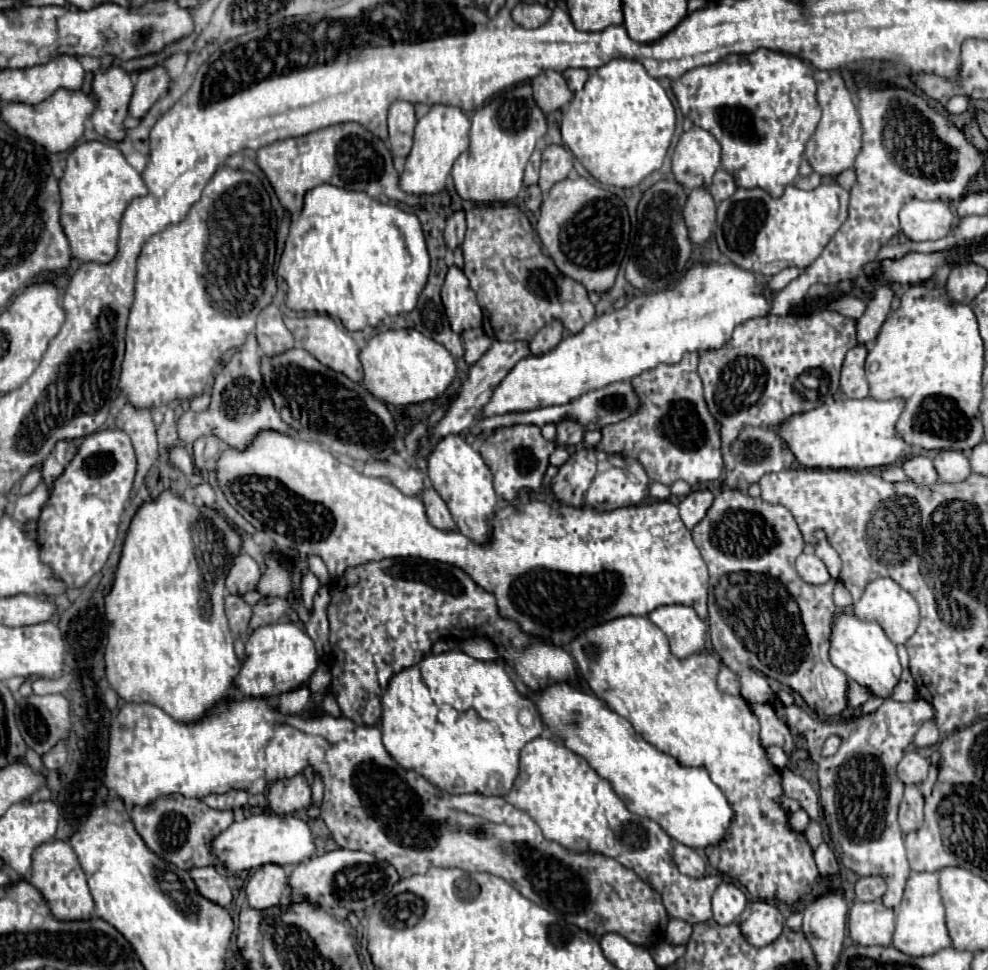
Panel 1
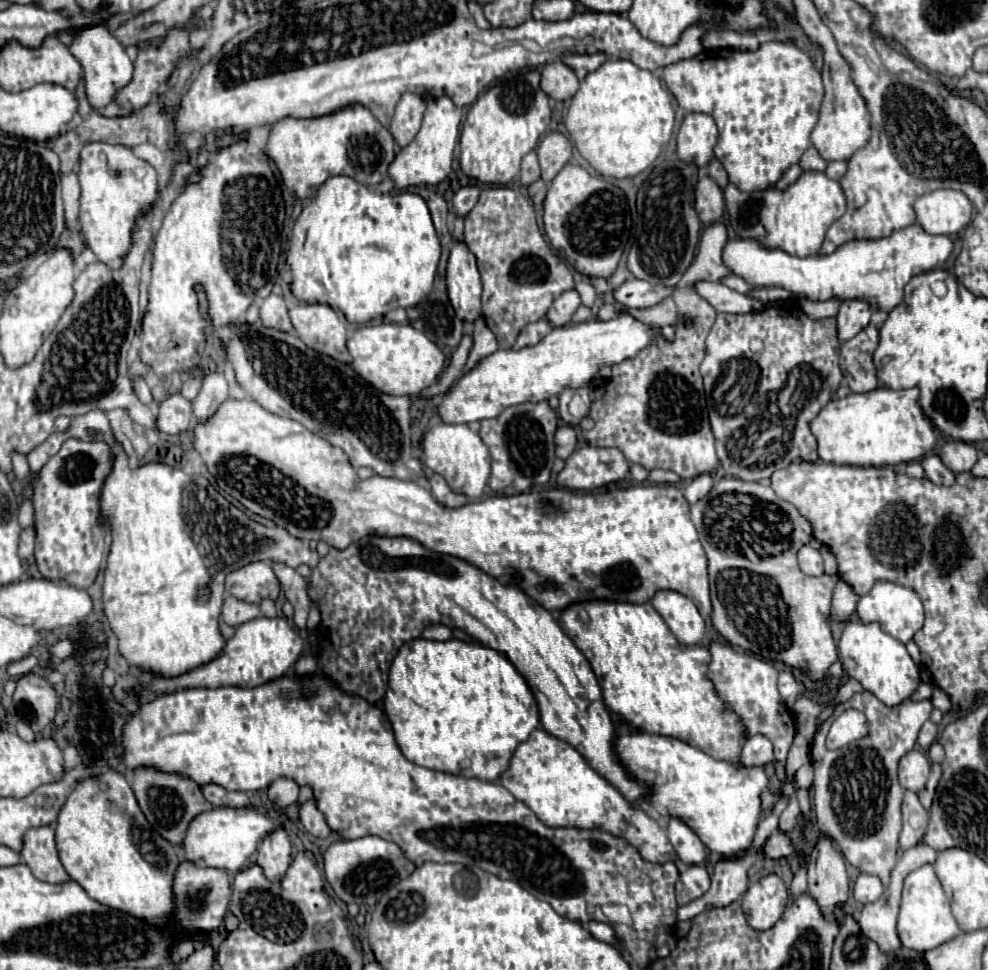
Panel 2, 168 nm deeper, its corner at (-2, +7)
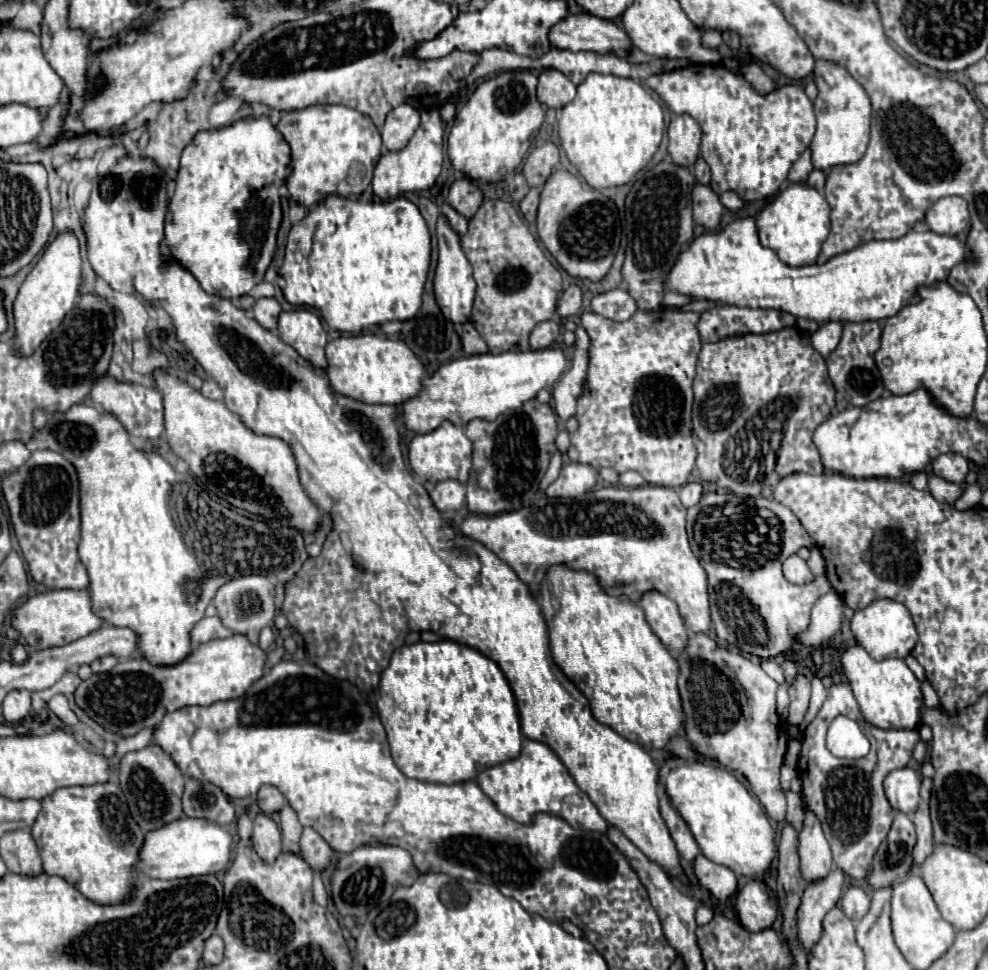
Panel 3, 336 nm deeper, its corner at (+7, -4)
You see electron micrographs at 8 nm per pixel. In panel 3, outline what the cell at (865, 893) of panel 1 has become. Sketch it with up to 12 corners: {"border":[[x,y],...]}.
{"border":[[850,886],[840,908],[850,920],[860,920],[870,908],[864,888]]}

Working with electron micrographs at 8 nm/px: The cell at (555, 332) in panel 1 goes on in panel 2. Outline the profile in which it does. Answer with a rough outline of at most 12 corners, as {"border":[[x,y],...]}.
{"border":[[575,289],[557,297],[547,311],[555,327],[571,323],[581,305]]}

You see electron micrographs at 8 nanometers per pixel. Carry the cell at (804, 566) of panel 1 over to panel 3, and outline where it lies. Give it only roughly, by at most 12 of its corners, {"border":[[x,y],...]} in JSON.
{"border":[[790,556],[784,562],[784,576],[792,584],[814,580],[806,560]]}

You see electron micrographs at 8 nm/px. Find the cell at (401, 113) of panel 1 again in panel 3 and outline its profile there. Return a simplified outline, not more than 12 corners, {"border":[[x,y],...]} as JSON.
{"border":[[410,104],[388,112],[382,142],[402,150],[420,124]]}

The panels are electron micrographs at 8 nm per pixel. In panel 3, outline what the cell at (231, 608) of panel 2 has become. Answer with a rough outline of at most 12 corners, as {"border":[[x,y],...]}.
{"border":[[218,616],[202,618],[192,630],[192,642],[204,644],[228,638],[228,630]]}

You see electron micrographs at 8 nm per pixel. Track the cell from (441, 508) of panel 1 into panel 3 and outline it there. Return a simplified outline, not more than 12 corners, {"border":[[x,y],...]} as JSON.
{"border":[[456,480],[426,482],[440,512],[456,512],[466,502],[466,488]]}

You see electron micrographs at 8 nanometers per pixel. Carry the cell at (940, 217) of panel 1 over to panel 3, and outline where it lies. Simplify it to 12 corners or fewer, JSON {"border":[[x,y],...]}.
{"border":[[960,196],[940,198],[924,222],[936,234],[958,236],[970,226]]}

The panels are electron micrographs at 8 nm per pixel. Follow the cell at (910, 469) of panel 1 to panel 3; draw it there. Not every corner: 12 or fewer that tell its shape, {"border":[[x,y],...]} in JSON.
{"border":[[928,476],[928,490],[938,502],[954,504],[962,486]]}

